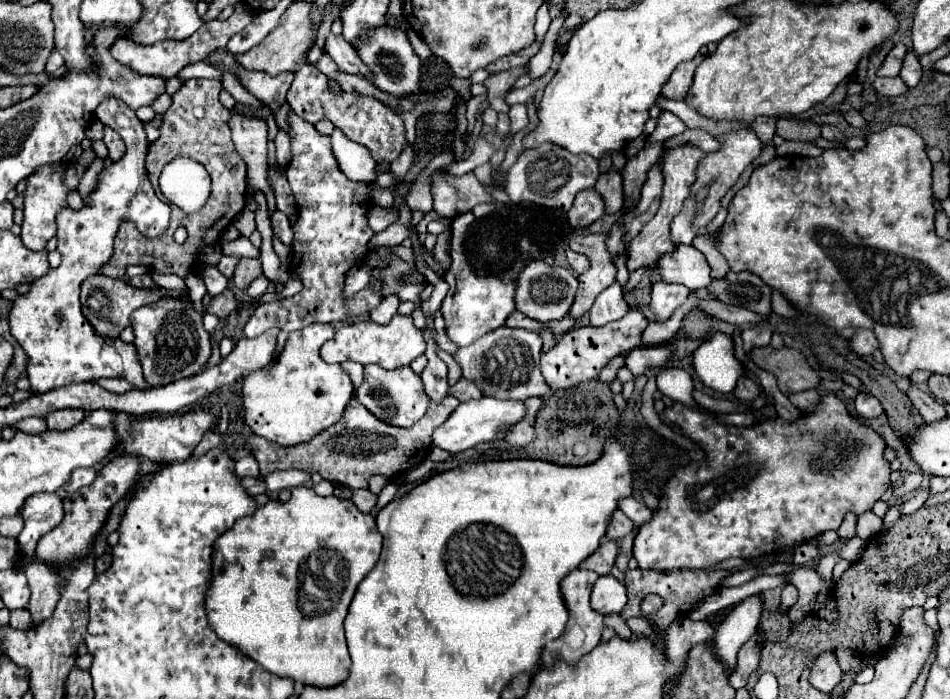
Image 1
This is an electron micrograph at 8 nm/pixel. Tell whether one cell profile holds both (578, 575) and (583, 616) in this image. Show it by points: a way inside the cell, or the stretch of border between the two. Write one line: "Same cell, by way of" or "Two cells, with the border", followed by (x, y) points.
Same cell, by way of (569, 592), (577, 610)

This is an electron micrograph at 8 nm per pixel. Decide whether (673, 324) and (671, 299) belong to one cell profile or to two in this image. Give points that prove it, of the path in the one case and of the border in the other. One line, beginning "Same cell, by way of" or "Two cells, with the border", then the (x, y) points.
Two cells, with the border (657, 321), (668, 321), (670, 316), (676, 311), (676, 308), (686, 302), (691, 291)

